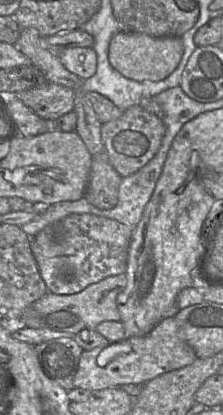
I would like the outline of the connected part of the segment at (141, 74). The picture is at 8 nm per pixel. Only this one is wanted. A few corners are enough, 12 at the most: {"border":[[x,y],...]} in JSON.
{"border":[[118,31],[110,65],[124,77],[160,81],[183,55],[180,37]]}

